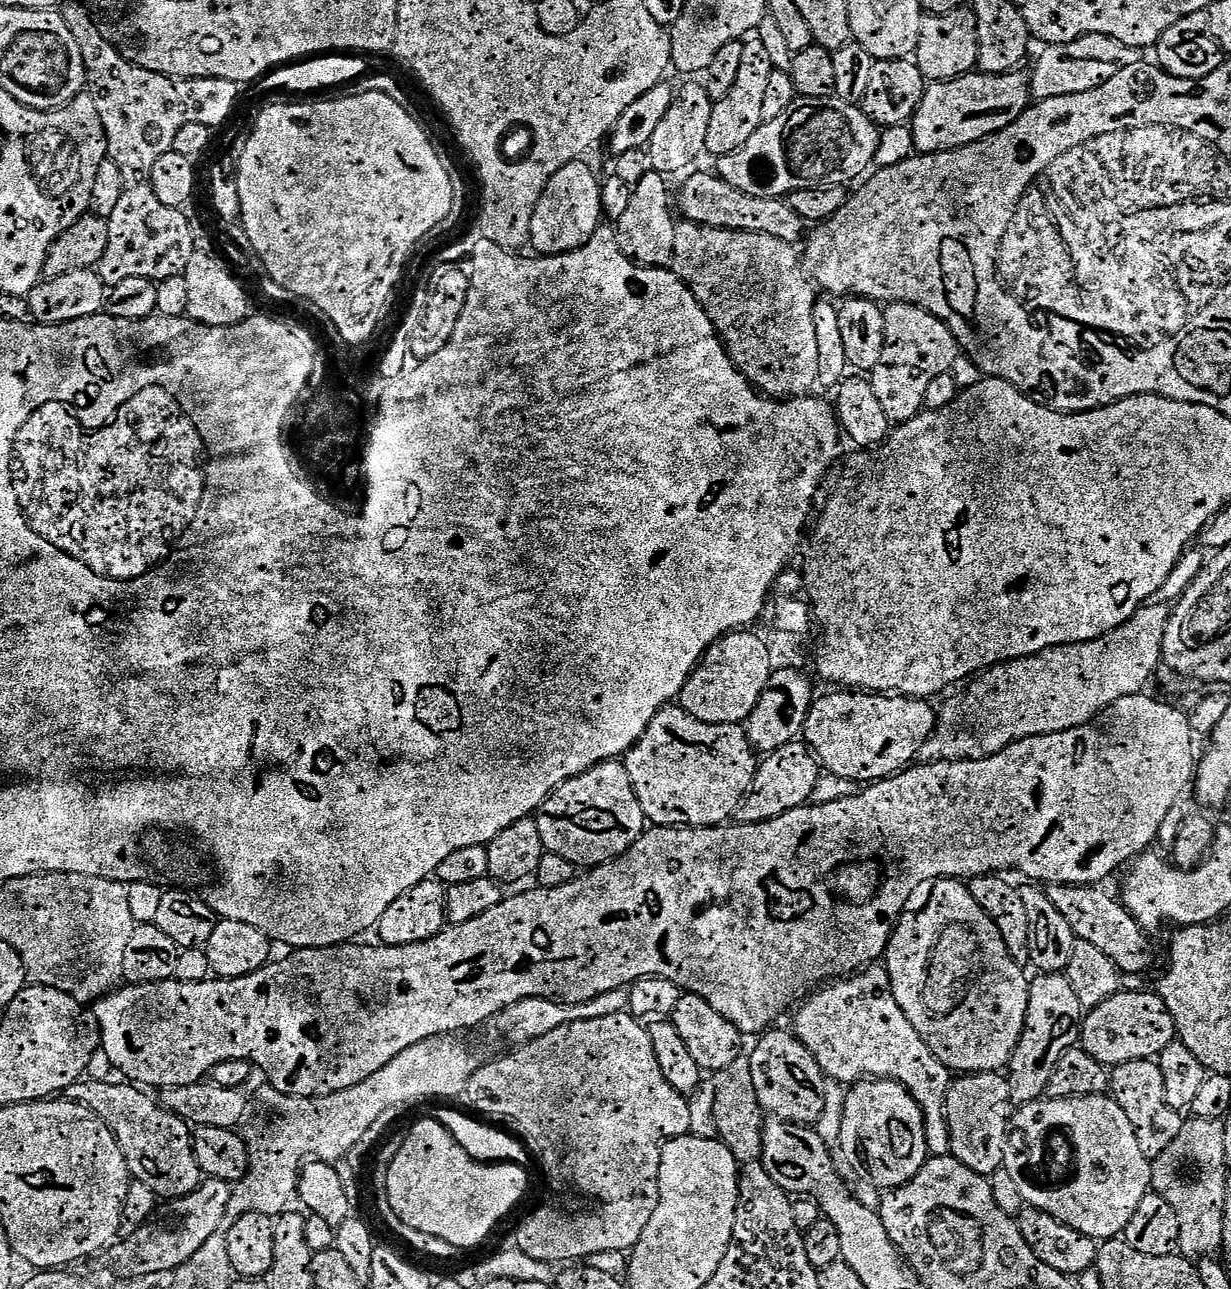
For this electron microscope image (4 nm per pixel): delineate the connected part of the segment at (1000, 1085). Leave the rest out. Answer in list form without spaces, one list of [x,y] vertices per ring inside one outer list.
[[[994,1072],[960,1074],[955,1079],[944,1096],[943,1119],[948,1126],[950,1155],[967,1171],[983,1178],[990,1175],[1000,1164],[1000,1143],[1004,1140],[1004,1123],[1007,1120],[1009,1123],[1010,1120],[1010,1101],[1006,1084]]]

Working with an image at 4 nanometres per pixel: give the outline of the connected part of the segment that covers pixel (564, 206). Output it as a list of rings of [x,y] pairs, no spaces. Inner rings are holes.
[[[583,159],[563,164],[551,173],[543,185],[540,201],[533,203],[528,217],[528,243],[533,253],[541,256],[561,256],[581,248],[597,235],[596,207],[600,192],[596,189],[596,176],[584,165]],[[548,184],[548,185],[547,185]]]

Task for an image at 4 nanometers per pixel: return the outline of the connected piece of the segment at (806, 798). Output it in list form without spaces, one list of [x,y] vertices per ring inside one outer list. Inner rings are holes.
[[[793,742],[775,748],[759,761],[756,777],[744,793],[744,798],[734,813],[735,819],[742,824],[761,824],[795,808],[803,808],[813,799],[812,791],[820,776],[822,777],[822,769],[807,744]]]

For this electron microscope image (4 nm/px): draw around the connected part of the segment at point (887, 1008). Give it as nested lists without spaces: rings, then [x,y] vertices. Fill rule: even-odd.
[[[840,980],[829,988],[822,988],[813,991],[799,1005],[801,1008],[796,1016],[794,1035],[812,1055],[813,1060],[829,1081],[841,1080],[844,1086],[852,1086],[871,1078],[907,1082],[913,1089],[923,1086],[924,1080],[919,1076],[920,1060],[912,1053],[913,1037],[910,1035],[908,1020],[901,1014],[895,1000],[885,993],[884,997],[874,985],[867,984],[864,980]]]

